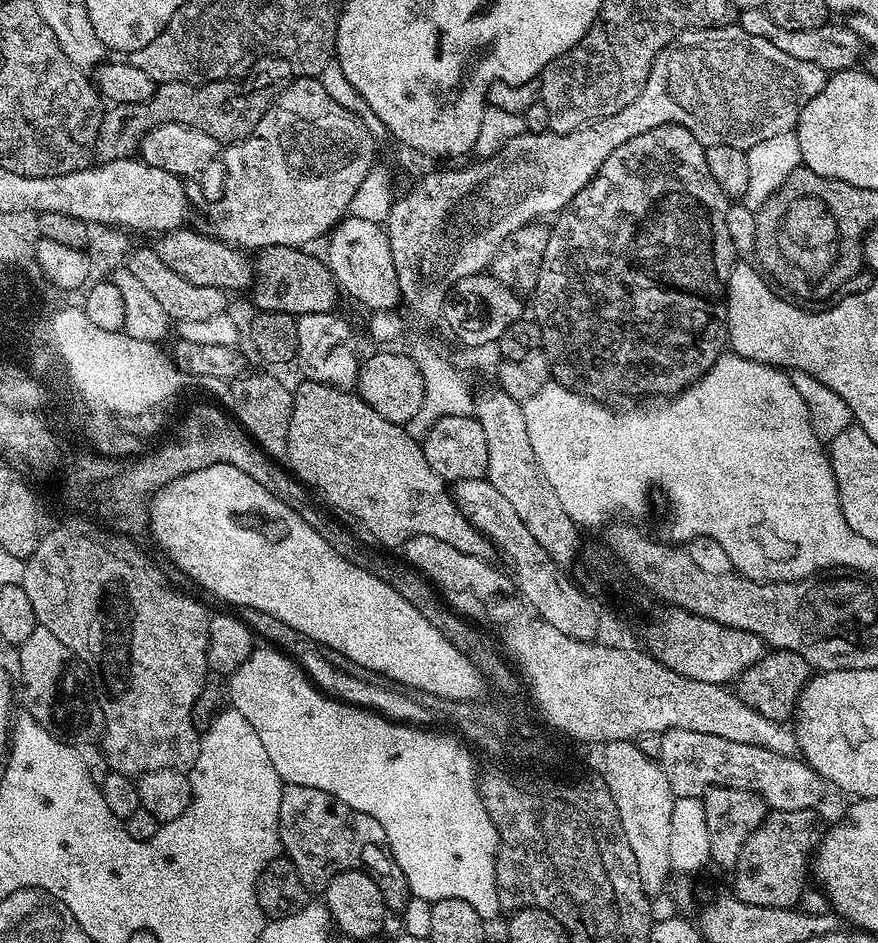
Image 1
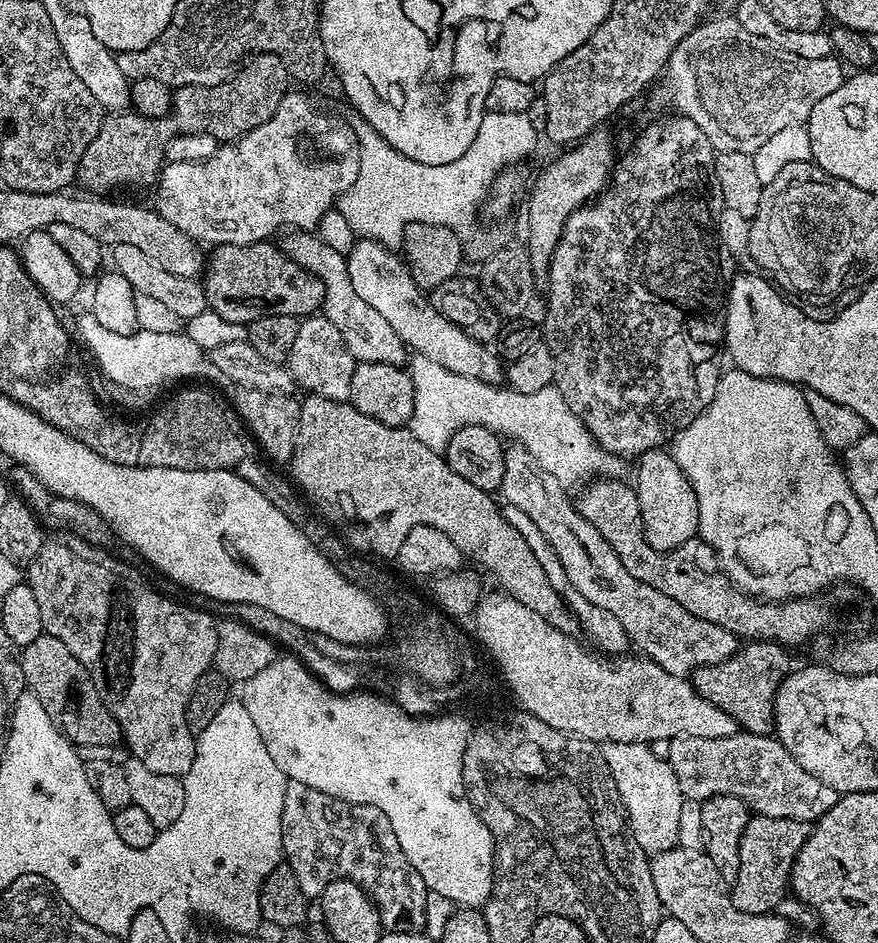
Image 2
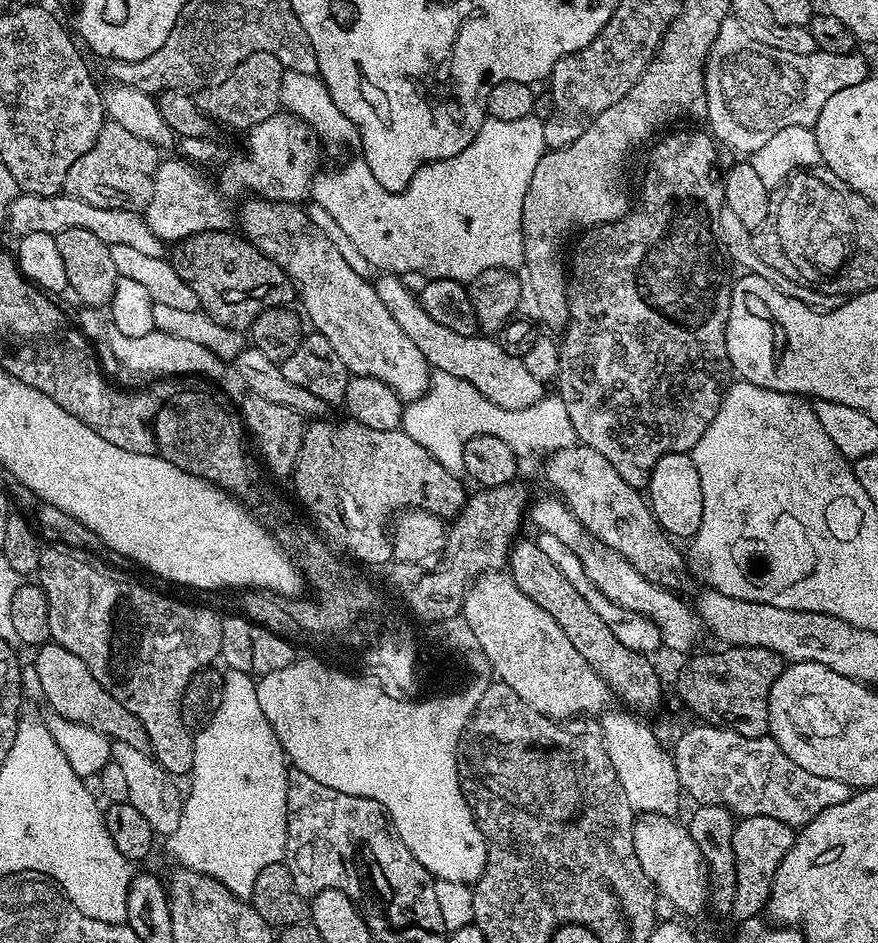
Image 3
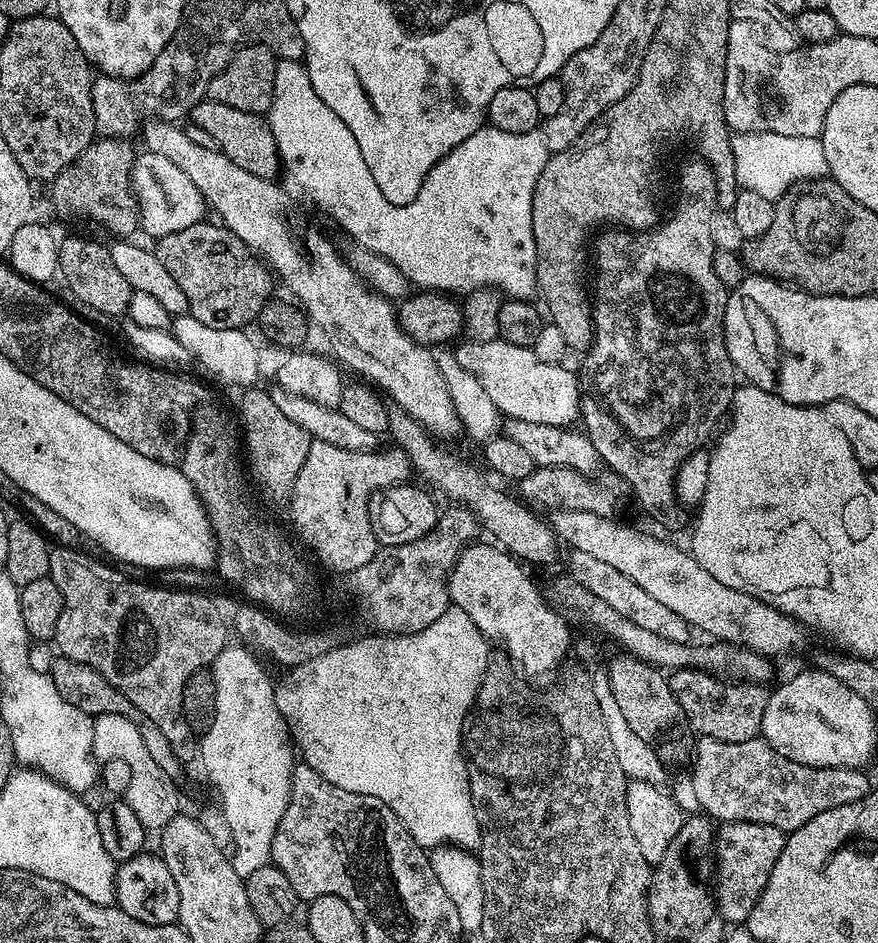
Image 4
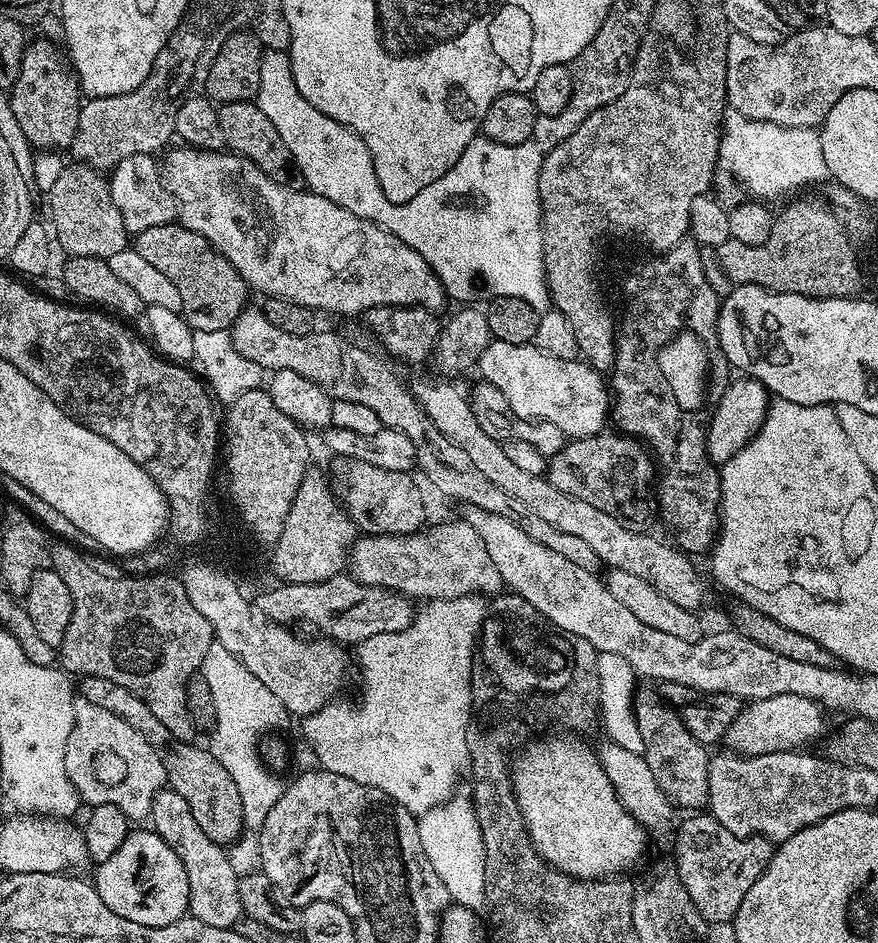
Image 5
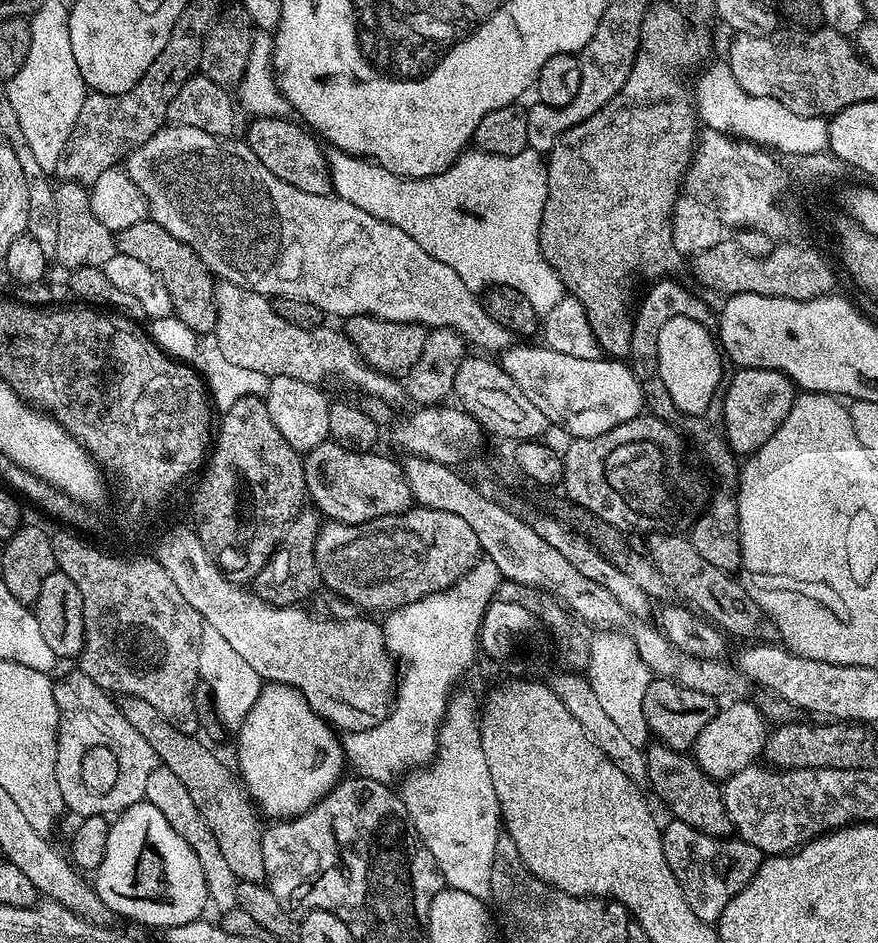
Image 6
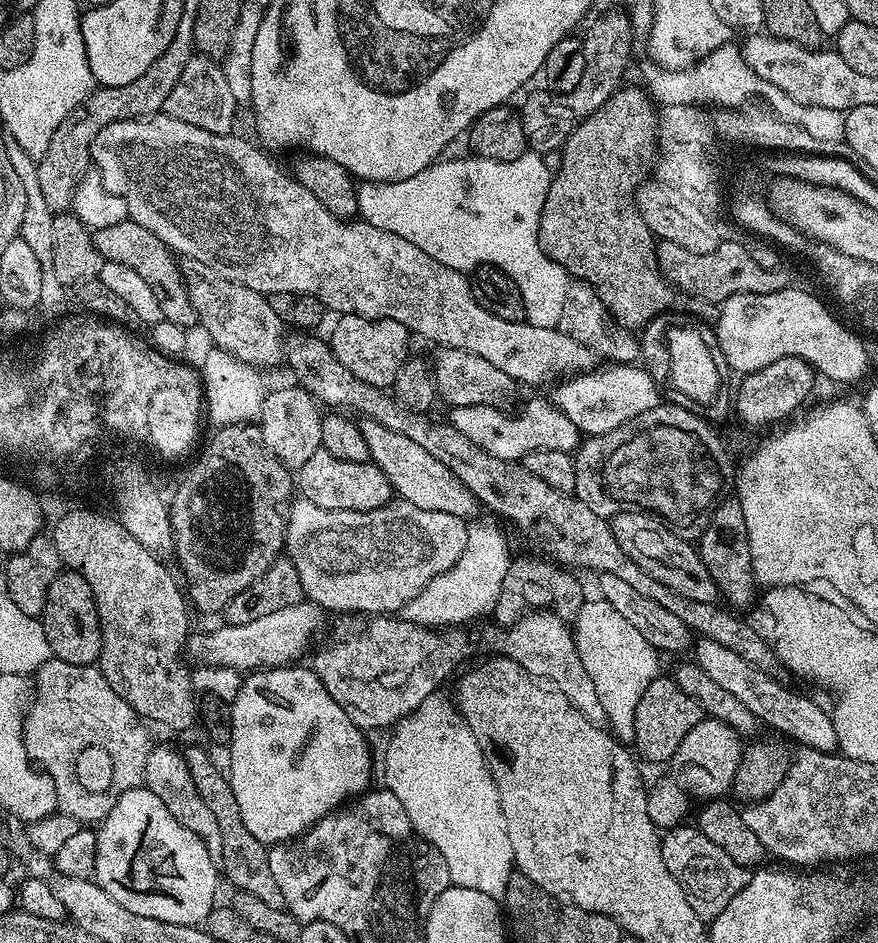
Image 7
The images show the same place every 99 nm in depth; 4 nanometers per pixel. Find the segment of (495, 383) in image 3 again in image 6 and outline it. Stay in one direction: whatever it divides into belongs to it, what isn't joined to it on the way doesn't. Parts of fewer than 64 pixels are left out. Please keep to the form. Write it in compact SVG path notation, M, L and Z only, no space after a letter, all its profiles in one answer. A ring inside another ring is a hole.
M520 342L513 347L504 349L502 353L502 367L506 374L510 374L510 378L512 378L518 386L518 390L522 390L522 394L526 394L526 398L530 398L530 402L534 402L534 406L538 406L538 410L542 410L542 414L546 414L548 421L553 425L561 424L561 426L569 432L569 437L572 438L606 434L606 430L614 430L614 426L618 426L622 422L630 422L635 416L641 415L646 408L644 391L640 385L640 379L632 373L631 367L620 358L597 358L594 360L590 358L570 358L570 354L558 354L554 350L543 346L537 346L537 348L535 348L532 342Z

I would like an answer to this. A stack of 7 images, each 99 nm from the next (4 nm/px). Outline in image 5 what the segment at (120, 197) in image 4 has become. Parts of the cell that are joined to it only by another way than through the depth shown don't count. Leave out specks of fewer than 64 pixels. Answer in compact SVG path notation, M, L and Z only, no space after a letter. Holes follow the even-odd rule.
M83 162L69 163L62 169L55 185L46 194L52 207L55 243L65 248L68 256L85 256L109 260L118 250L129 247L130 233L118 206L110 198L109 177L101 169L91 168Z

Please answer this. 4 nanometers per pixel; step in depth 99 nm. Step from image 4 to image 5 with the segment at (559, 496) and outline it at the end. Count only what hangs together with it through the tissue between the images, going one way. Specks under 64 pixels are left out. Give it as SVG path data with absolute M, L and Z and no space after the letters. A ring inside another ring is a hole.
M605 431L599 436L581 436L569 439L565 443L564 449L549 459L546 475L551 484L558 486L558 490L562 490L562 494L582 498L582 502L590 502L590 506L598 506L598 510L606 510L606 514L618 518L626 525L631 525L632 519L636 516L636 508L642 507L644 499L647 496L649 499L650 493L653 491L654 460L649 449L639 439L611 431Z

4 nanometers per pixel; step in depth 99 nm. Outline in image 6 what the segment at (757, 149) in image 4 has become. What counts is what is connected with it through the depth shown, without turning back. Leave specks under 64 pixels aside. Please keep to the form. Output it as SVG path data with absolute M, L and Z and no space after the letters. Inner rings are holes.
M727 62L711 64L709 63L694 80L696 115L701 125L714 131L723 132L725 136L735 137L738 141L745 141L749 145L759 145L761 148L771 150L776 154L784 152L785 157L818 154L828 148L828 120L825 117L794 114L792 110L782 106L782 102L778 102L775 96L750 96L738 86Z

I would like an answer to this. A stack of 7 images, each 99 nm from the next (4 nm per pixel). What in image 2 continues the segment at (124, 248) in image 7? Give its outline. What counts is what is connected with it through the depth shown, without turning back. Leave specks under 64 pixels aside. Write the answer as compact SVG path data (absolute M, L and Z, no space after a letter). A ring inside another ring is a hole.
M275 243L247 244L246 246L230 246L218 244L211 249L202 273L204 293L208 299L208 308L212 309L229 322L249 325L252 321L270 314L286 314L297 318L307 318L319 313L324 306L324 287L314 274L310 274L294 258L284 252L283 247Z

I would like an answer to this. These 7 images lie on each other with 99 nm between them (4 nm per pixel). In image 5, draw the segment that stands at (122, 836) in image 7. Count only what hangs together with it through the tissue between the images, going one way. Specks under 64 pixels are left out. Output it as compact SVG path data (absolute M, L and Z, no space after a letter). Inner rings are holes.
M155 830L129 831L126 842L118 846L118 854L106 858L95 869L96 893L114 910L114 914L142 922L142 926L170 926L188 912L190 882L186 882L186 868L174 850Z

